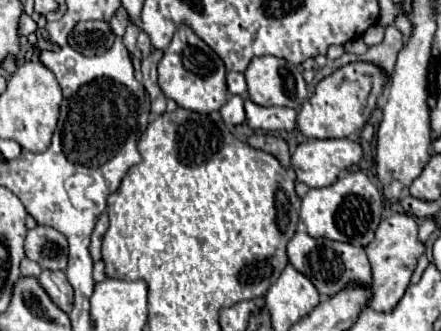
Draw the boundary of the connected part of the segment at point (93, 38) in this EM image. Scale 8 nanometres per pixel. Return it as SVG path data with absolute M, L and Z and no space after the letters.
M81 21L73 33L69 35L69 45L91 57L91 55L103 55L111 49L115 39L115 33L111 31L107 21Z

